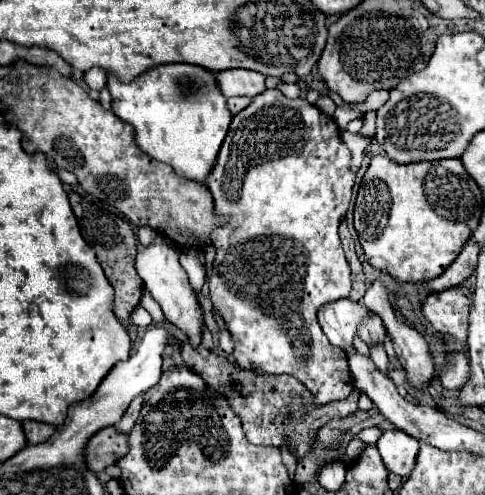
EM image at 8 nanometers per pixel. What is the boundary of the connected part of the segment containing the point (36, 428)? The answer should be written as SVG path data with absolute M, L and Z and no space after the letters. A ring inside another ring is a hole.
M27 420L23 422L23 430L27 436L27 444L41 444L41 442L47 442L47 438L51 438L51 434L55 432L55 426Z

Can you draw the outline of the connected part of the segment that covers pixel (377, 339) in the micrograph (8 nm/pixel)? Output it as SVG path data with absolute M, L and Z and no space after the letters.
M371 312L363 320L363 326L359 326L359 336L367 344L383 344L383 340L385 340L385 328L383 328L381 318L375 312Z

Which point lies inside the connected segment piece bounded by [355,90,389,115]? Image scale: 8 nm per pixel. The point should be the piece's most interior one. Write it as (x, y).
(376, 99)

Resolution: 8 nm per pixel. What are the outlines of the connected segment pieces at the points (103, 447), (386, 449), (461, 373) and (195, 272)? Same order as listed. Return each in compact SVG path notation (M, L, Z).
M113 426L99 430L87 442L87 464L93 472L101 472L111 464L117 464L117 458L123 458L129 450L127 434L115 430Z
M387 430L379 438L377 448L389 472L407 478L411 474L411 468L415 468L419 442L413 436L401 430Z
M451 352L447 354L447 364L443 366L443 374L439 376L441 384L447 390L463 388L469 378L469 360L465 352Z
M189 248L187 252L183 252L179 256L179 260L181 260L181 266L185 268L185 272L189 274L189 282L193 286L193 290L199 292L203 282L205 282L205 258L203 258L203 254L199 250Z

